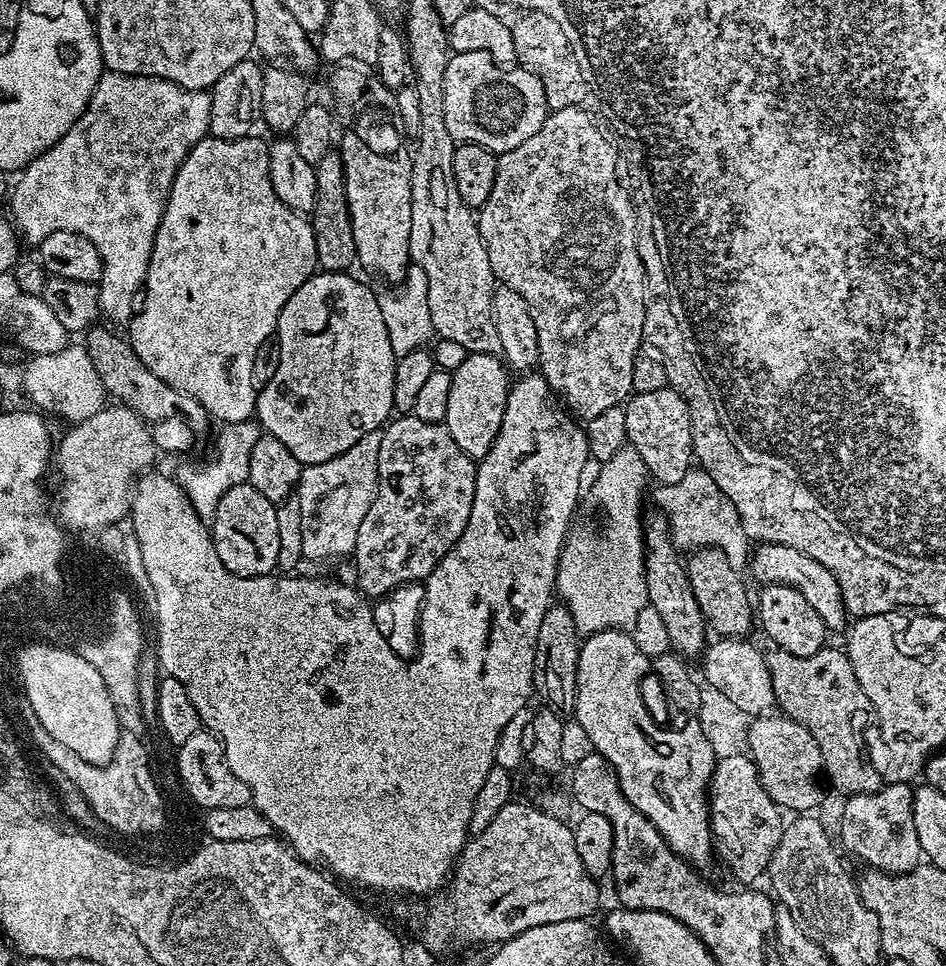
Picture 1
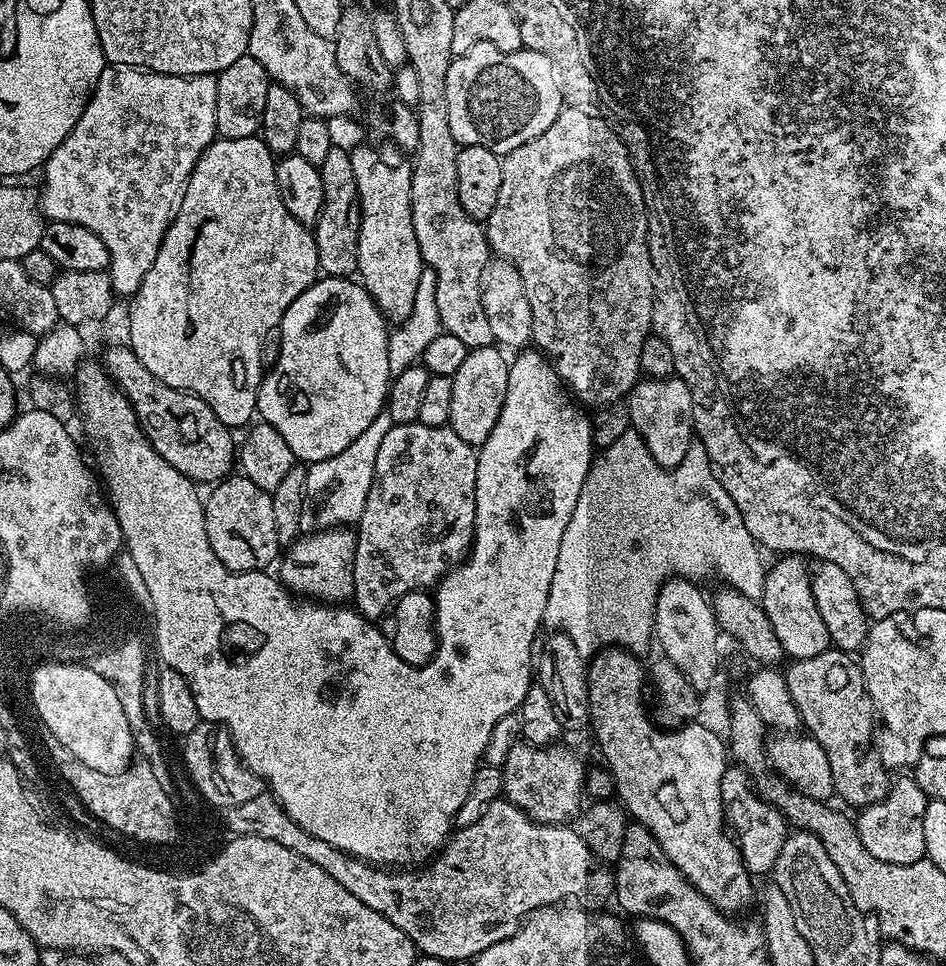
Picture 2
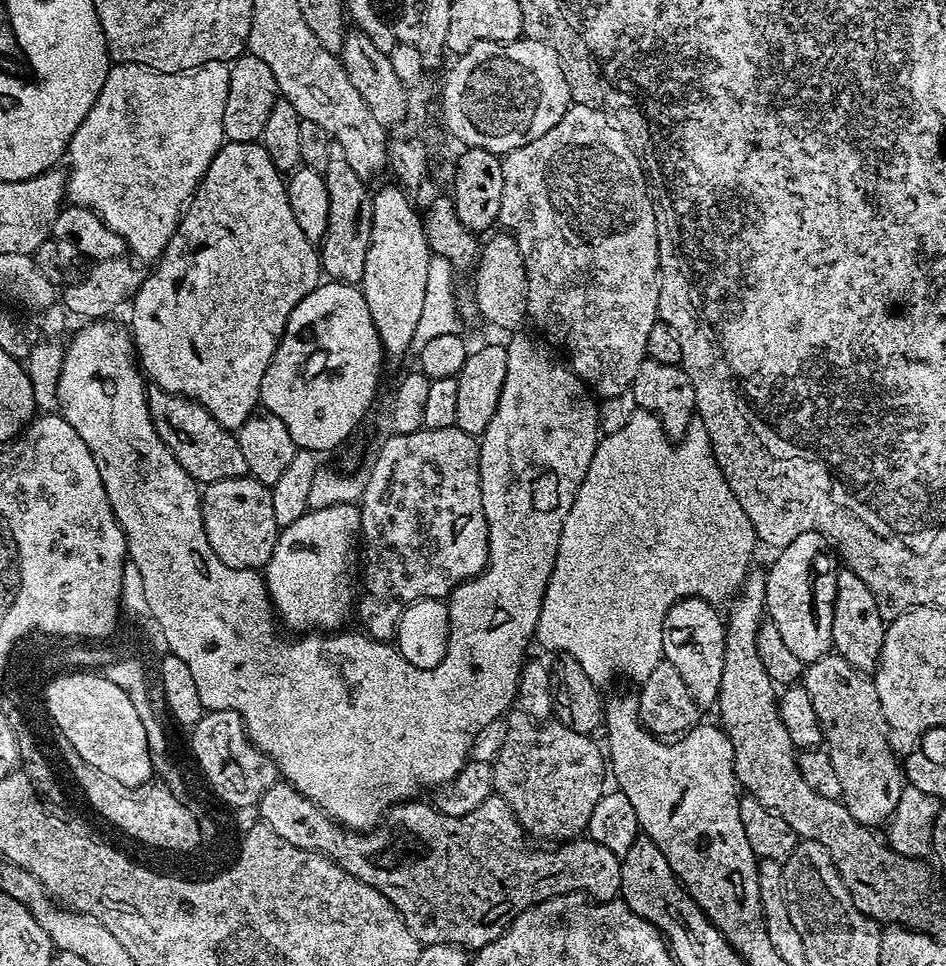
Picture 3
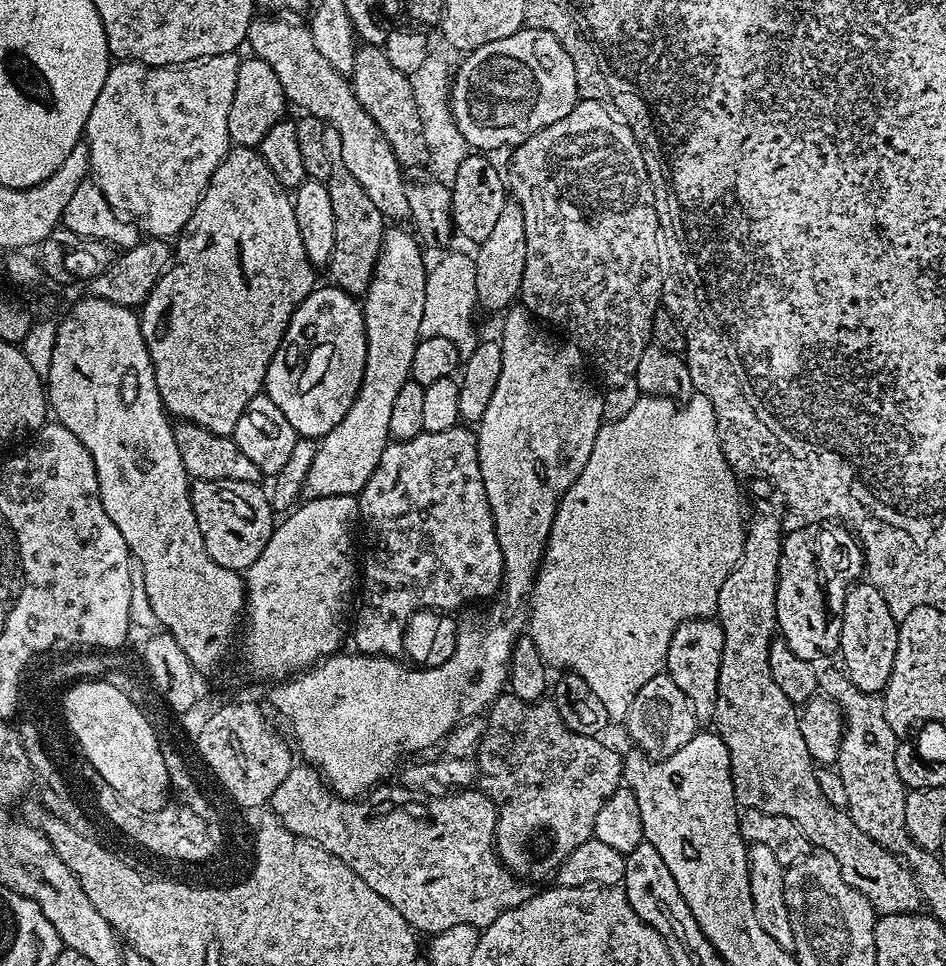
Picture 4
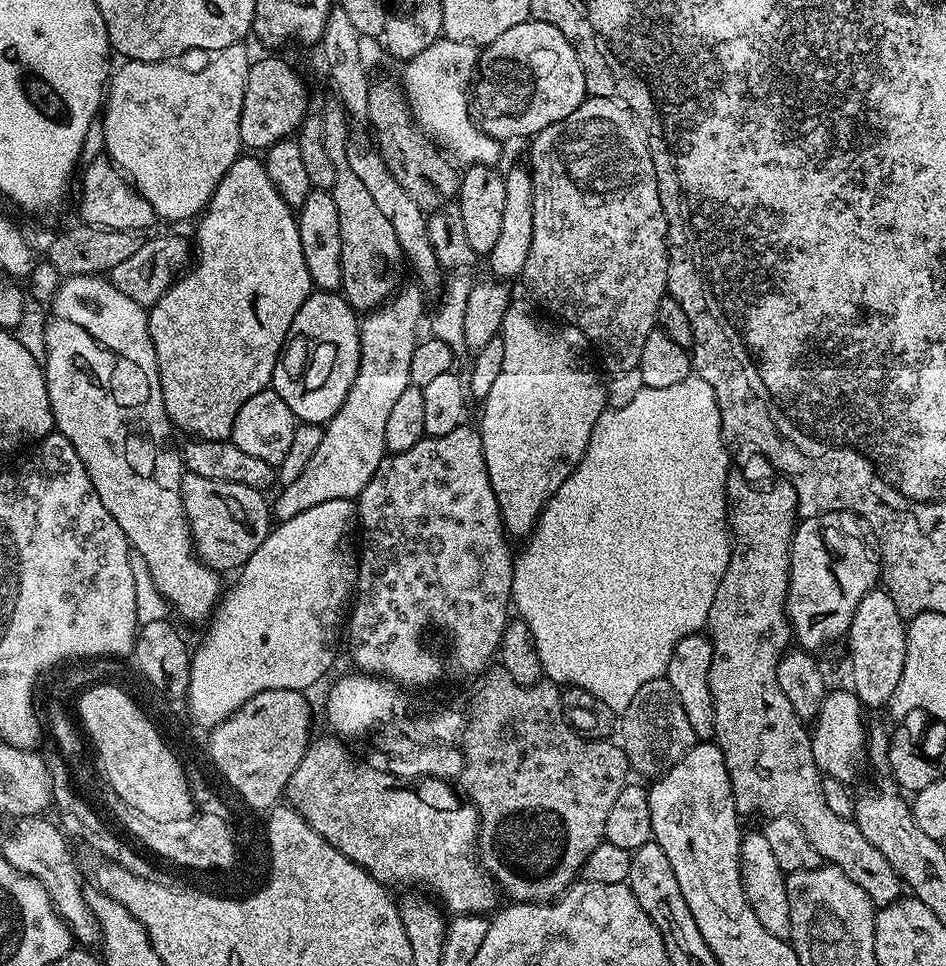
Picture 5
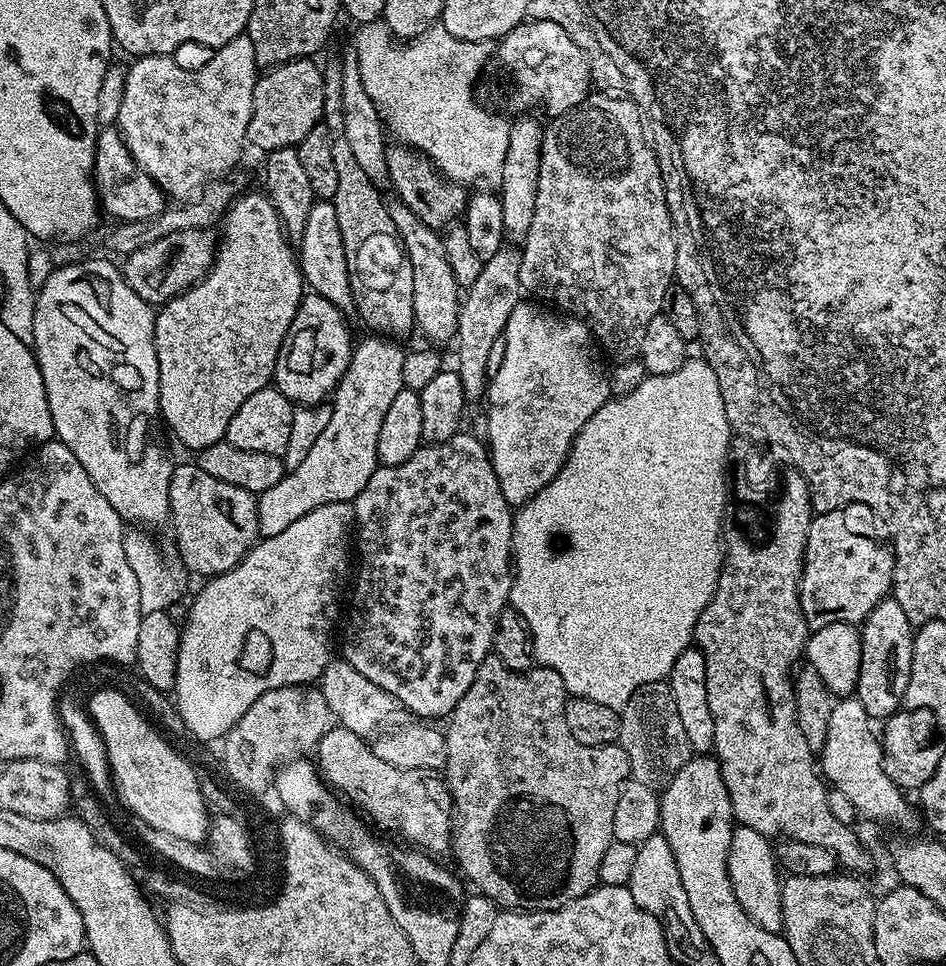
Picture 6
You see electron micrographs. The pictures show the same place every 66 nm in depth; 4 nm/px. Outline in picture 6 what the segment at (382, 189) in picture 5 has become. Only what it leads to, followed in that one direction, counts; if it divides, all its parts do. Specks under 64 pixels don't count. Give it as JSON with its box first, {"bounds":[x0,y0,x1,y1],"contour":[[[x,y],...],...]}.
{"bounds":[388,200,462,345],"contour":[[[399,200],[388,204],[388,213],[394,222],[397,236],[403,244],[406,254],[410,258],[410,271],[414,274],[414,318],[416,328],[424,331],[424,336],[429,345],[451,345],[456,338],[458,330],[458,316],[460,314],[460,302],[462,289],[454,278],[454,270],[447,260],[444,241],[441,233],[435,228],[426,226],[410,206],[406,206]]]}

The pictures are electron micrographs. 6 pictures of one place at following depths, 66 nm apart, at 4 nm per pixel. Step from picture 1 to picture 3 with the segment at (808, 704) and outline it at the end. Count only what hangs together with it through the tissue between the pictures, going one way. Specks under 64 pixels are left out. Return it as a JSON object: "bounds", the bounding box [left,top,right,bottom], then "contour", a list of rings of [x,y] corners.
{"bounds":[802,654,906,829],"contour":[[[829,654],[805,667],[802,686],[814,706],[816,720],[820,723],[822,744],[838,774],[842,786],[840,800],[846,806],[846,810],[850,810],[855,820],[865,824],[867,828],[875,829],[876,824],[887,825],[898,806],[898,798],[902,798],[906,781],[898,754],[890,746],[886,714],[882,714],[882,702],[878,702],[875,679],[871,675],[859,672],[840,656]]]}

